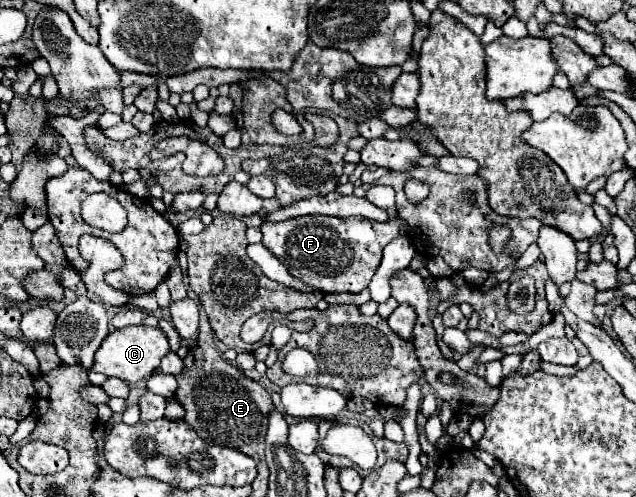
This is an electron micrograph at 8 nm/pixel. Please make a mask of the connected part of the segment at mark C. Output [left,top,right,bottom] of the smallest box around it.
[93,326,169,384]

